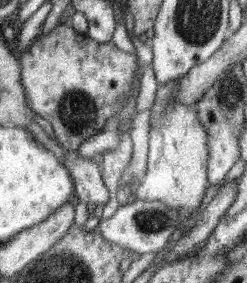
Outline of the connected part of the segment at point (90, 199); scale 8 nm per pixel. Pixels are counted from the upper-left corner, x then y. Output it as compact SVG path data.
M62 148L66 152L67 160L64 164L72 172L73 180L76 180L78 201L86 202L92 207L105 204L109 200L109 192L101 178L101 163L99 160L87 160L79 157L78 150Z

